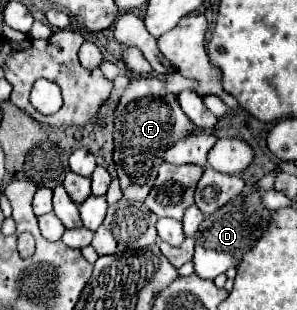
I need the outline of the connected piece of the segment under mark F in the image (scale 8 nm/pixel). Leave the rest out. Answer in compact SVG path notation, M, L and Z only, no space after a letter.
M148 76L148 78L140 78L136 82L130 82L120 98L120 102L116 104L114 110L114 162L116 162L116 170L118 170L118 180L120 180L120 188L126 200L136 200L136 202L144 202L154 180L156 180L156 170L160 166L160 162L164 162L162 154L164 150L176 142L176 138L180 138L180 134L188 134L188 130L192 130L192 122L188 122L188 118L184 118L184 112L180 110L176 96L168 94L164 90L164 82L156 76Z

